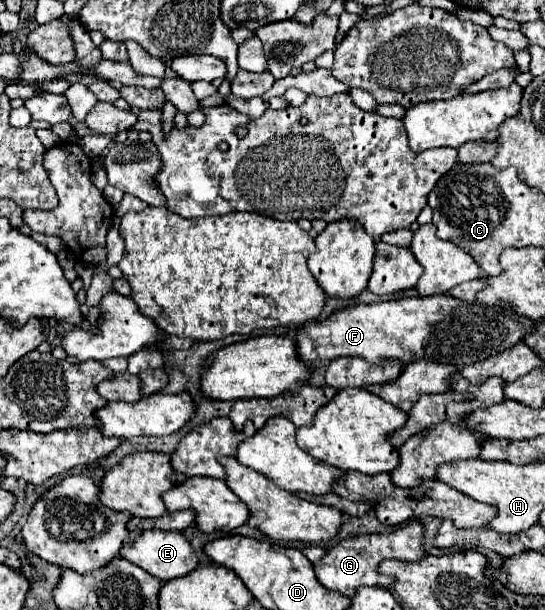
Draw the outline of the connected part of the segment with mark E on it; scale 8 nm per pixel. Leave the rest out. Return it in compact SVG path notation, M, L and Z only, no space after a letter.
M157 529L143 531L133 543L121 547L119 555L123 559L127 559L129 563L145 569L149 575L153 575L161 581L183 577L183 575L191 573L197 567L197 555L191 549L189 541L181 533L175 533L175 531L157 531Z

